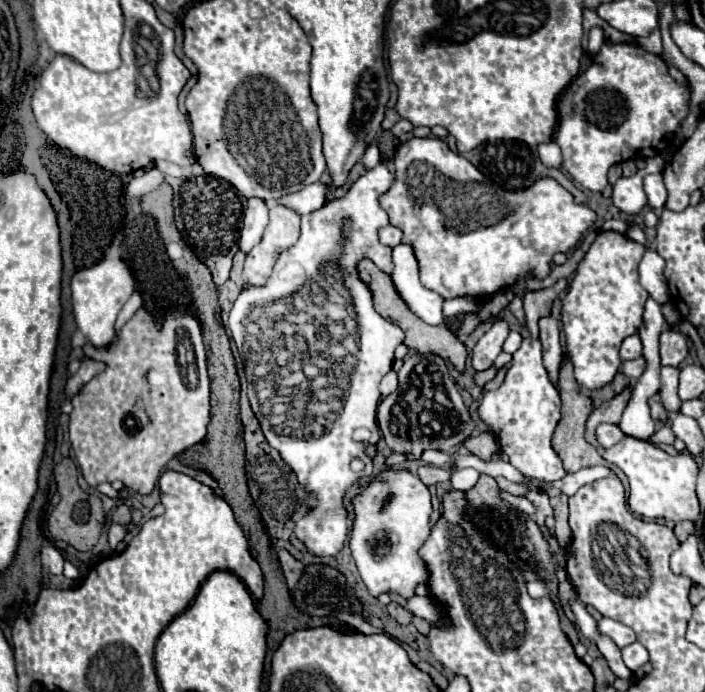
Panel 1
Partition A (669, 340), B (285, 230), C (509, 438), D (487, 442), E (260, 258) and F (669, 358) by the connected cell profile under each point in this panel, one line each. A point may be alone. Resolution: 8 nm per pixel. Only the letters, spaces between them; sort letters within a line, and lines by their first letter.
A F
B E
C
D

